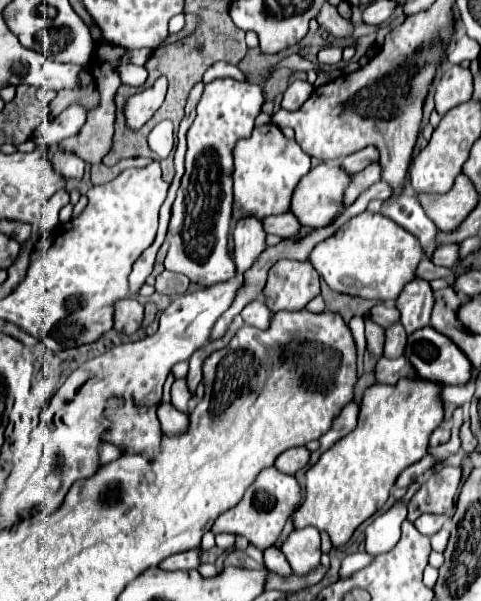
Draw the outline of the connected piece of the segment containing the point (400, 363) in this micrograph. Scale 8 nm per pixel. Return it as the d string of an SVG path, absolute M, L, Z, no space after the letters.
M382 356L378 360L378 366L376 366L376 378L378 378L378 382L382 382L382 384L394 384L394 382L398 382L402 370L406 368L406 364L408 362L406 362L404 356L400 356L396 360L390 360L390 358Z

